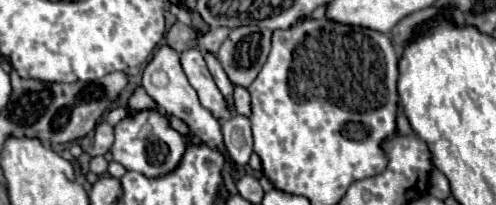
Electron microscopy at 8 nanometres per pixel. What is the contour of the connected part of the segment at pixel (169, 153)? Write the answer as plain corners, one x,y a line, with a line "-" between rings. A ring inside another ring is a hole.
140,110
118,122
114,126
114,144
110,148
118,164
122,164
126,170
136,170
148,178
156,178
160,174
172,172
178,166
184,150
186,146
182,134
174,130
168,118
158,110

